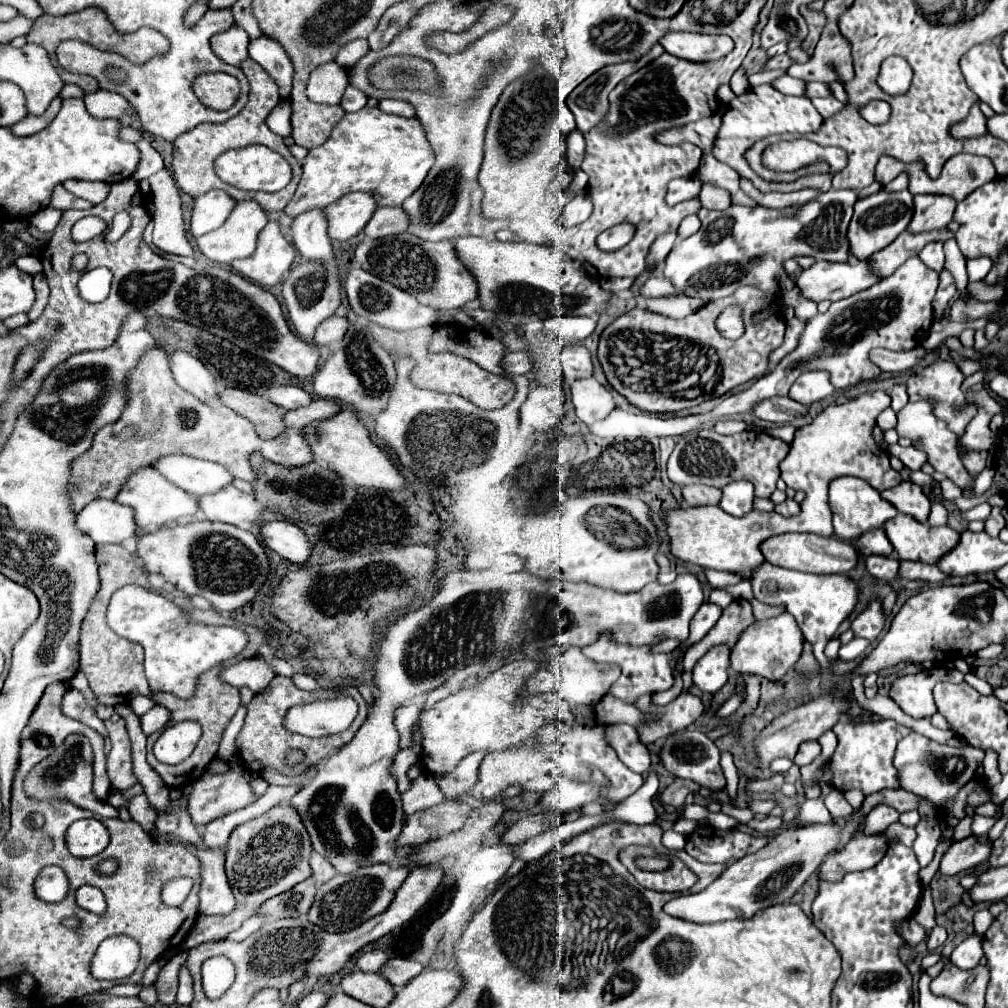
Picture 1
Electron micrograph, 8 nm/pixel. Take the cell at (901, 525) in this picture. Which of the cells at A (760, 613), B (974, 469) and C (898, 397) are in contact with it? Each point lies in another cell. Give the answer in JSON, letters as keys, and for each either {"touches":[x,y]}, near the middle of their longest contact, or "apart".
{"A":"apart","B":"apart","C":"apart"}

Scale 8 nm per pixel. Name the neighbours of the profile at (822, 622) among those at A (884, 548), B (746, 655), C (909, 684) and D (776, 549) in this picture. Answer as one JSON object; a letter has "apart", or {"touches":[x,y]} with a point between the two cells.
{"A":"apart","B":{"touches":[796,623]},"C":"apart","D":{"touches":[802,571]}}

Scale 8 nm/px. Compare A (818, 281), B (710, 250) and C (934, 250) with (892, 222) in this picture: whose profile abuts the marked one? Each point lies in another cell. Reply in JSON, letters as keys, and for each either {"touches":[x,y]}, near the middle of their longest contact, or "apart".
{"A":{"touches":[861,259]},"B":{"touches":[847,230]},"C":"apart"}

